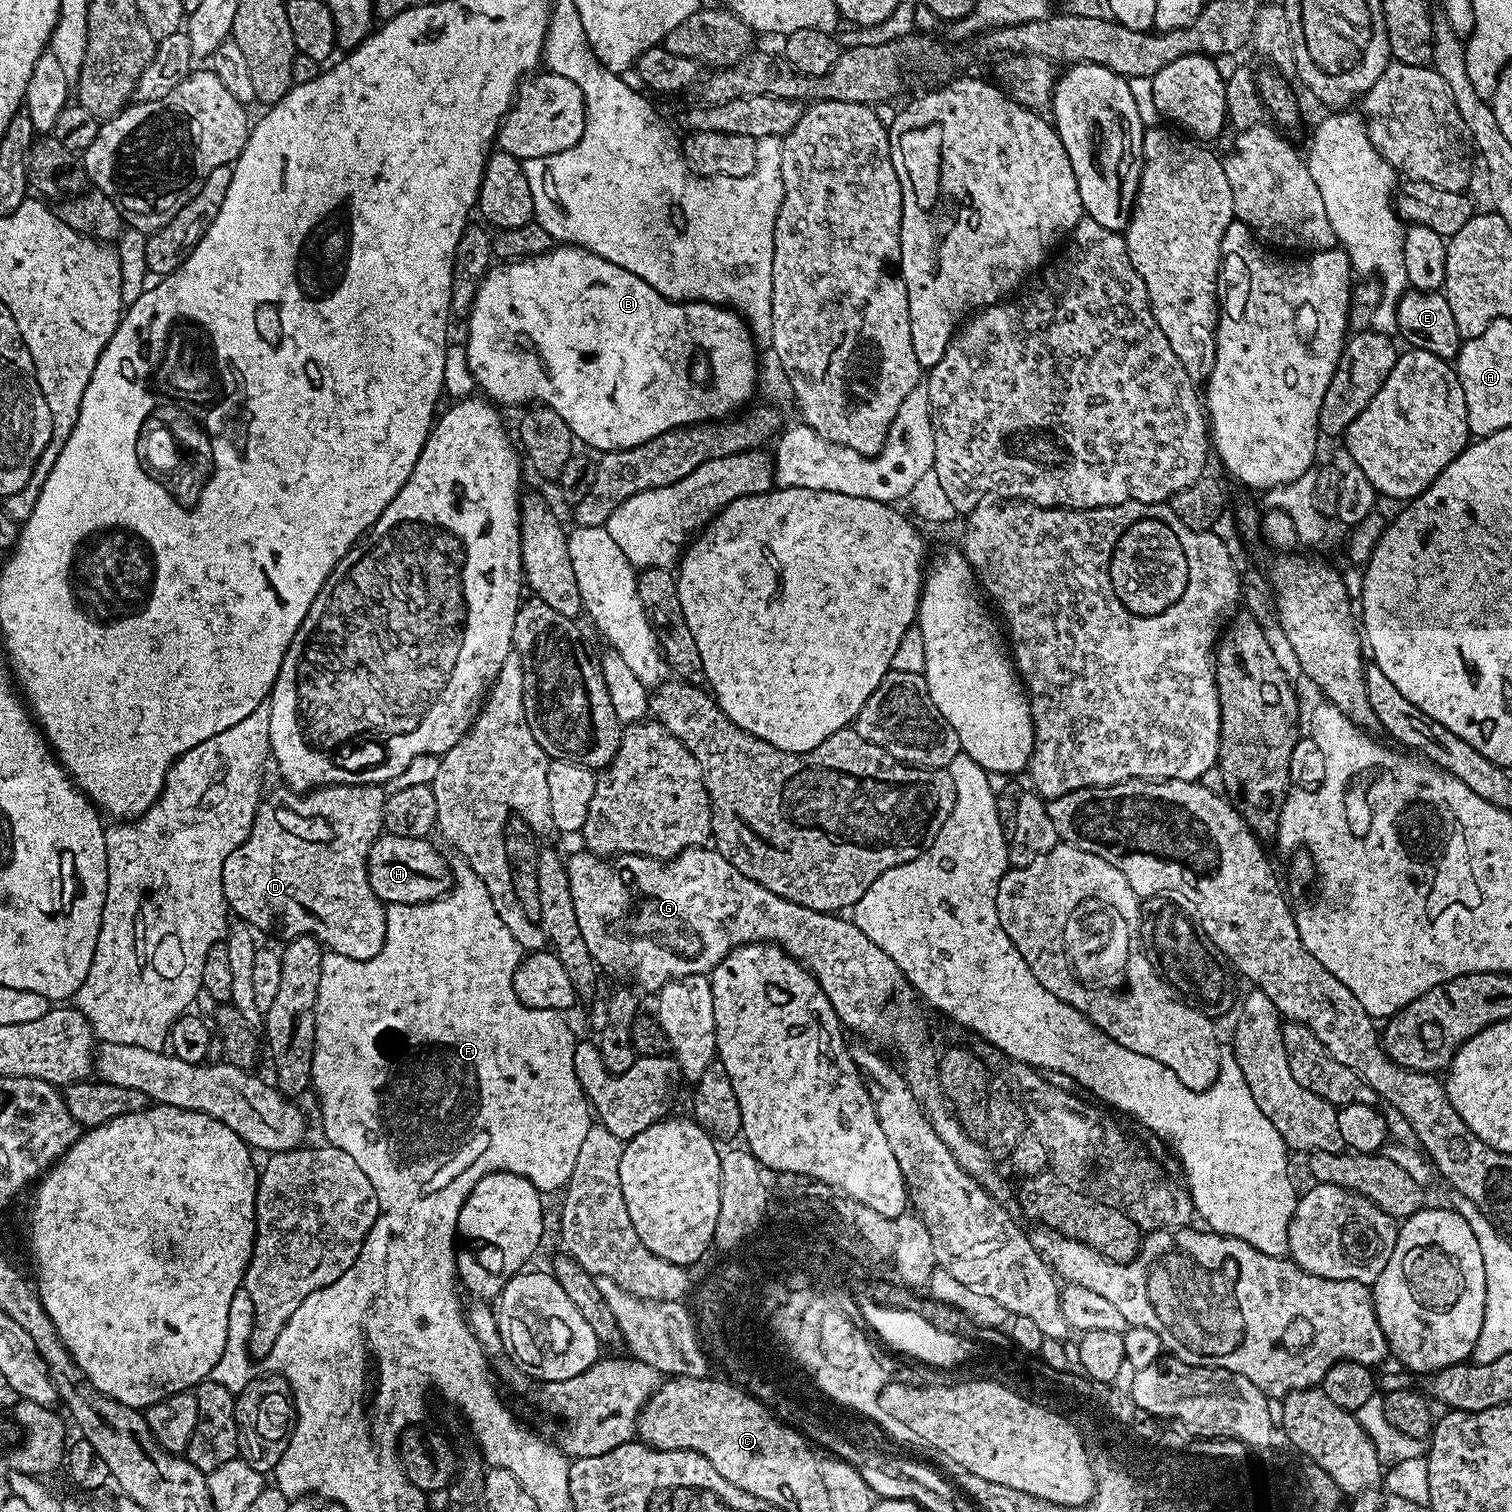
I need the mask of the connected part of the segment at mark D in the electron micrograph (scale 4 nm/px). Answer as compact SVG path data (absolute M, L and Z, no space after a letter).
M330 784L317 786L305 792L293 790L287 786L279 787L274 789L269 796L267 793L261 799L254 818L254 826L250 830L246 842L242 842L242 846L238 846L238 850L234 850L234 854L230 854L230 858L226 858L226 862L222 866L224 902L228 905L231 915L243 920L257 933L273 932L276 936L284 936L283 938L313 936L314 939L320 941L327 951L337 952L339 956L344 956L347 960L369 960L374 958L374 954L378 954L382 950L384 935L388 929L386 905L384 901L376 897L374 890L370 890L370 878L368 877L370 846L382 834L384 827L384 801L386 795L383 787L378 784Z

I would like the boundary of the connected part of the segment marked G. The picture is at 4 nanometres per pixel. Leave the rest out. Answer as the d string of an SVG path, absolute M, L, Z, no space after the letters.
M712 846L687 848L670 860L635 856L632 852L605 858L587 850L579 851L572 857L569 855L566 860L570 898L574 902L574 914L578 914L578 930L582 930L582 939L601 973L632 976L634 983L656 994L672 980L711 973L718 962L722 962L722 958L726 958L732 949L741 944L777 944L811 972L822 986L826 998L830 998L845 1029L857 1032L861 1041L895 1057L914 1098L918 1098L920 1109L926 1114L930 1126L934 1126L934 1134L946 1142L958 1166L962 1166L962 1170L966 1170L968 1176L973 1176L996 1200L1007 1201L1007 1182L996 1173L997 1165L988 1156L983 1143L970 1138L962 1130L942 1090L938 1052L932 1049L934 1044L930 1039L930 1030L928 1034L928 1026L920 1017L921 1005L917 993L905 978L904 971L877 944L870 942L870 938L866 938L866 934L862 934L862 930L858 930L851 919L831 912L810 910L798 902L790 902L766 890L766 886L746 878L742 870L735 868Z

